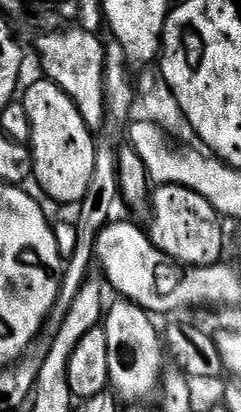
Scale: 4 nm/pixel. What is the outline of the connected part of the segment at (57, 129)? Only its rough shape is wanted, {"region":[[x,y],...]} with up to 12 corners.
{"region":[[39,79],[22,92],[32,174],[76,206],[94,185],[98,140],[70,94]]}

